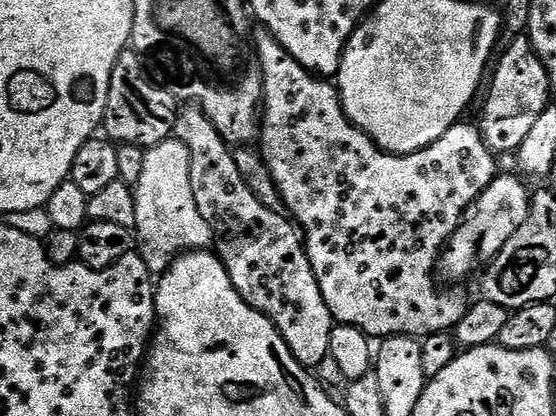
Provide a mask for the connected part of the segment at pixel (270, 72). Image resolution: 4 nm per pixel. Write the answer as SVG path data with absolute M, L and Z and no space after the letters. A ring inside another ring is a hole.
M259 28L254 31L253 45L255 47L255 57L259 59L259 70L263 74L263 104L261 107L261 121L259 123L259 137L257 139L258 153L262 154L265 164L269 168L269 172L273 176L273 180L277 186L277 192L283 201L286 213L293 219L296 227L301 231L302 237L305 239L305 249L307 252L307 259L313 268L313 276L317 276L317 284L321 288L321 296L325 296L325 304L329 304L329 312L332 319L340 326L352 326L357 328L362 334L367 335L372 340L382 340L384 338L396 338L398 334L403 334L407 338L424 339L428 338L430 334L445 334L454 331L456 324L461 320L461 316L465 316L469 305L469 298L462 294L462 289L459 288L443 288L447 290L439 290L440 283L436 278L436 270L439 265L439 256L443 253L446 245L450 242L453 232L459 227L463 220L463 214L471 207L477 200L477 196L481 196L481 192L485 192L485 188L489 188L489 184L497 177L497 169L495 170L496 155L485 144L483 139L483 131L478 125L470 126L467 120L460 120L455 125L450 126L445 132L445 136L441 136L437 140L433 140L433 144L429 144L423 150L418 150L412 154L388 154L380 146L375 145L375 141L369 137L366 130L359 129L347 119L347 113L343 110L343 102L339 99L338 89L330 81L324 80L322 77L316 76L311 71L306 70L301 64L297 64L297 60L293 60L293 56L289 56L289 52L285 52L285 48L274 38L268 30Z

